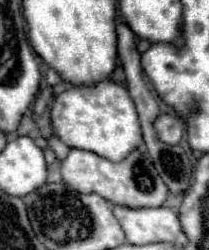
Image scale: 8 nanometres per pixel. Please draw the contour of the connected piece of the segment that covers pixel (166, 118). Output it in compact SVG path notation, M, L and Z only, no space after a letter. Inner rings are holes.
M160 114L154 120L154 130L158 134L158 138L166 144L178 144L184 136L184 126L182 120L174 114Z

